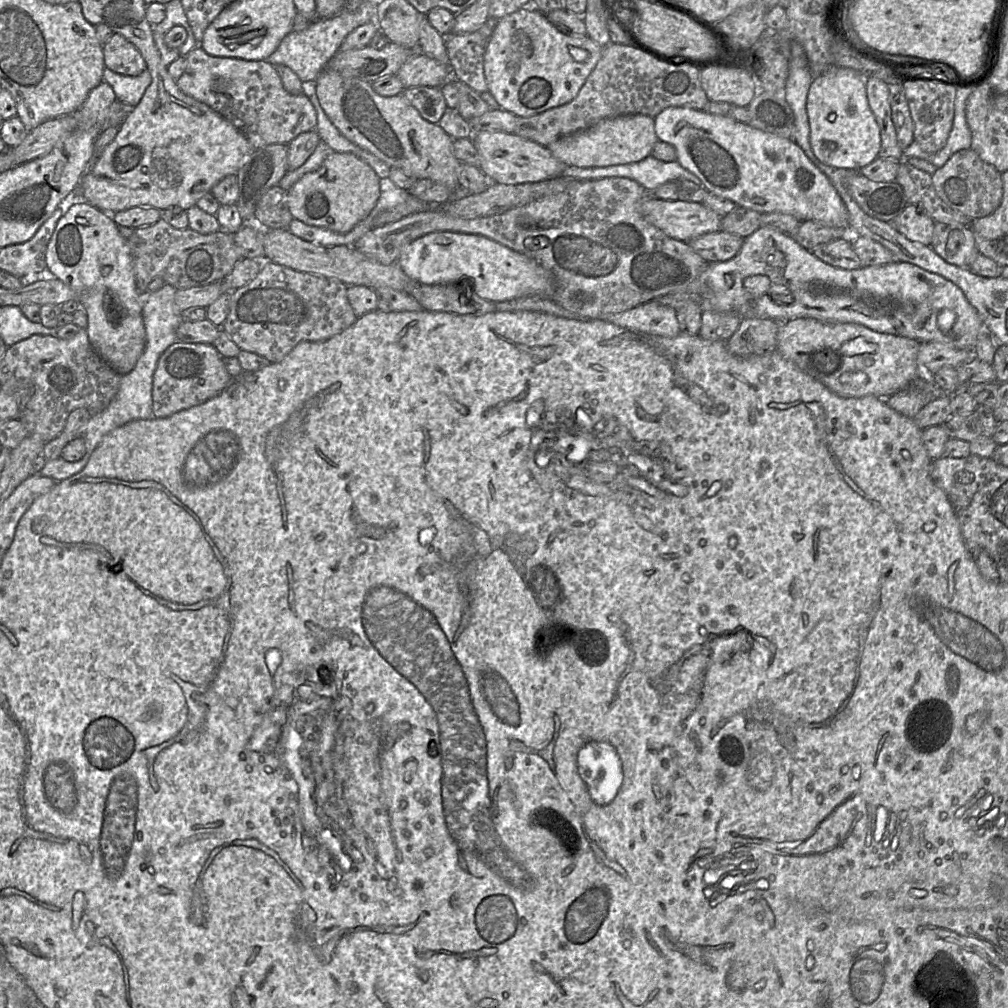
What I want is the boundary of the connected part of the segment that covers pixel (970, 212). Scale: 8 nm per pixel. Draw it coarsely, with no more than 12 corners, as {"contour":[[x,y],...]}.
{"contour":[[971,148],[931,175],[937,196],[973,221],[1003,196],[1001,173]]}

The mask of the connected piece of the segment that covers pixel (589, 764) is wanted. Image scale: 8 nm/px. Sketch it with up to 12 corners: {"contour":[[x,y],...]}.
{"contour":[[607,741],[577,754],[594,804],[607,806],[623,782],[620,756]]}

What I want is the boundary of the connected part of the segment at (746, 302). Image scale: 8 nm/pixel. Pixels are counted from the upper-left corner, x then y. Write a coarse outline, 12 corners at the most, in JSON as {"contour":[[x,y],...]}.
{"contour":[[762,226],[677,309],[811,318],[972,350],[963,291],[914,264],[845,270]]}

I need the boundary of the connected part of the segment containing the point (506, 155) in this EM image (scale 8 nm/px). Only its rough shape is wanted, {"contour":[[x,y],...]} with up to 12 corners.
{"contour":[[474,132],[480,170],[518,185],[568,167],[547,147],[515,134]]}

